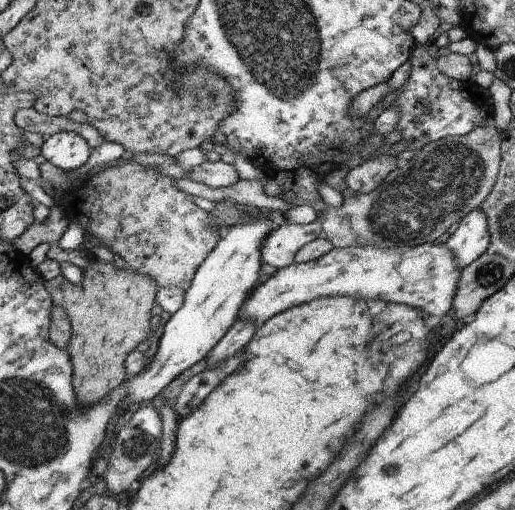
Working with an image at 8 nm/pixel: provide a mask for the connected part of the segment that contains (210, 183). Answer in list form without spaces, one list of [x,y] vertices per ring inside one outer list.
[[[204,161],[188,169],[188,179],[208,188],[222,188],[234,184],[239,178],[234,166],[222,161]]]

